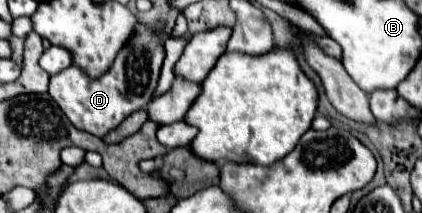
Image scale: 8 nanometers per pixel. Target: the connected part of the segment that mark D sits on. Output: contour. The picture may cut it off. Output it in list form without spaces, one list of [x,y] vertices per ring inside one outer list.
[[[164,22],[138,24],[108,72],[104,72],[100,78],[90,78],[86,76],[86,72],[82,72],[82,68],[70,66],[50,78],[48,94],[78,130],[104,138],[106,132],[114,130],[126,116],[150,104],[166,56],[160,32],[164,32]]]

